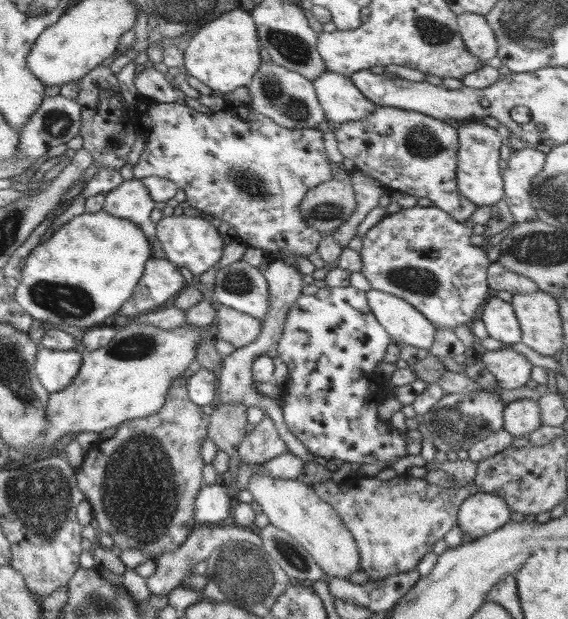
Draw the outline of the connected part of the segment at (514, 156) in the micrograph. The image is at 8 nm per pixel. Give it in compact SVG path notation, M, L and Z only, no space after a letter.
M533 147L512 150L510 158L507 160L507 167L502 172L504 199L507 201L507 205L509 205L509 210L512 211L515 223L537 222L539 220L538 211L533 210L533 203L531 203L531 184L533 184L533 178L537 174L541 174L545 162L546 154Z

